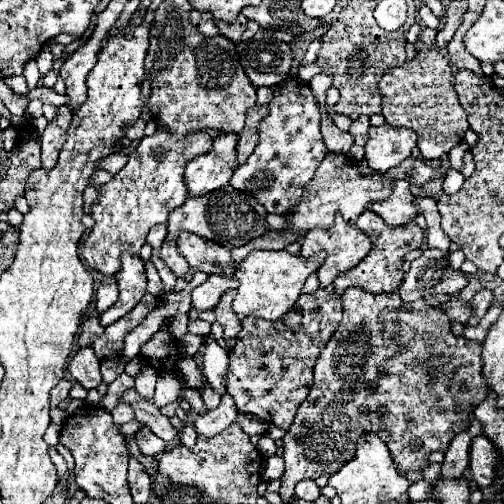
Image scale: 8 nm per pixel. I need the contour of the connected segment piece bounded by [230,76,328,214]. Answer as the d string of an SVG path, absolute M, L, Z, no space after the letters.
M288 76L284 84L274 88L268 108L268 116L258 124L258 144L250 158L234 170L230 184L238 190L250 192L268 212L286 214L300 202L304 184L312 180L328 150L320 132L320 110L316 98L304 80Z

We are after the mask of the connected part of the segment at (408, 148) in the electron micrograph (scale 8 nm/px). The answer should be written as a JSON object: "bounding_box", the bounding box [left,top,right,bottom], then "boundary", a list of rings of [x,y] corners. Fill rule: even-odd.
{"bounding_box":[364,124,416,172],"boundary":[[[384,124],[384,126],[378,126],[378,128],[370,126],[370,138],[368,138],[366,146],[364,146],[364,150],[366,150],[364,158],[366,158],[366,162],[368,162],[368,166],[372,170],[388,172],[390,168],[396,168],[400,162],[404,162],[410,156],[414,146],[416,146],[416,132],[414,130],[394,128],[390,124]]]}

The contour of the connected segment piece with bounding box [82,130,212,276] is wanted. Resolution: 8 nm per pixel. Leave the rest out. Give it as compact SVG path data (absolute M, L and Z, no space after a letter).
M156 130L152 136L144 136L138 142L138 146L128 154L128 164L120 172L116 172L106 184L98 186L98 200L92 204L92 214L90 214L94 218L94 228L90 230L90 236L84 240L84 248L82 248L84 260L88 262L88 266L106 276L112 276L120 270L120 254L124 250L140 252L148 230L156 224L164 224L170 212L176 206L184 204L188 196L184 188L186 162L210 152L210 148L212 148L212 136L204 130L190 132L188 136L182 136L182 138L176 138L172 132L166 132L166 130Z

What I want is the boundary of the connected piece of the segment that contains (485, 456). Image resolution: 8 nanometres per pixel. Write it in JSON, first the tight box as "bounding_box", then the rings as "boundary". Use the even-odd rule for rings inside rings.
{"bounding_box":[470,436,496,488],"boundary":[[[476,436],[470,446],[470,474],[472,480],[480,486],[486,488],[496,480],[494,474],[496,468],[496,450],[492,448],[492,442],[486,436]]]}

